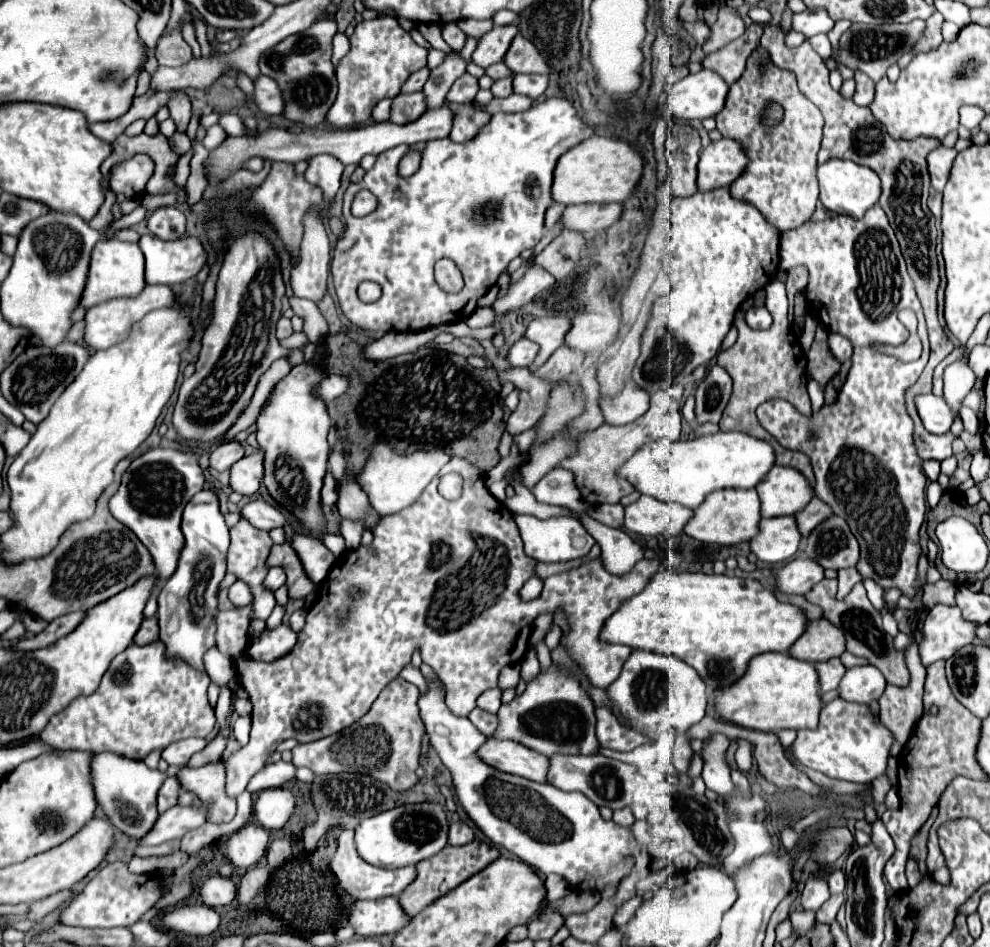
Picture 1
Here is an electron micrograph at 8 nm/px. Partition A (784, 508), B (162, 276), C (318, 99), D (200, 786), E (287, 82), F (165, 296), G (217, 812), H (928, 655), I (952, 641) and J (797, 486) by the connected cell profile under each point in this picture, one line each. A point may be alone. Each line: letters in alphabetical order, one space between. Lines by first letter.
A J
B
C E
D G
F
H I

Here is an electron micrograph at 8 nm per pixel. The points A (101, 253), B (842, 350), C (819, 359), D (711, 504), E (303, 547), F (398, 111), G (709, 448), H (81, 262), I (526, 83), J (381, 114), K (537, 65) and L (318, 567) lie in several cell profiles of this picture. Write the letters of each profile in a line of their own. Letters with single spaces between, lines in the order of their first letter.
A
B
C
D
E L
F
G
H
I
J
K

